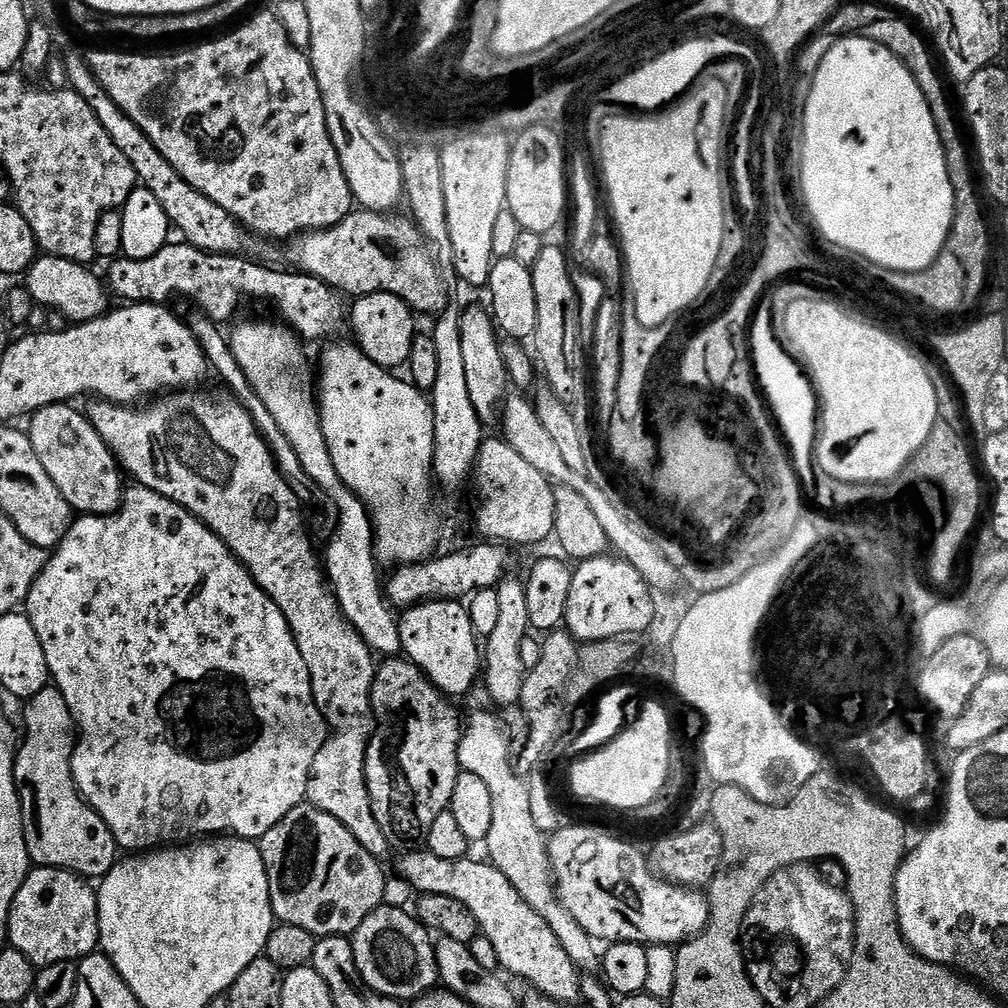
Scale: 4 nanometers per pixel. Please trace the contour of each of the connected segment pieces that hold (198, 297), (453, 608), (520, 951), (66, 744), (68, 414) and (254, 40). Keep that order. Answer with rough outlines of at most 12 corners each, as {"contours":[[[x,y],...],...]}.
{"contours":[[[169,242],[107,265],[113,297],[185,296],[225,322],[269,300],[301,341],[345,327],[337,293],[299,270]],[[430,600],[399,617],[403,655],[445,696],[482,676],[463,603]],[[408,850],[398,876],[458,898],[500,968],[562,1002],[581,969],[491,862]],[[54,686],[16,753],[28,859],[102,878],[116,839],[76,788],[78,733]],[[71,403],[32,413],[34,454],[73,513],[120,507],[122,469]],[[275,11],[177,56],[92,52],[114,102],[249,233],[354,197]]]}

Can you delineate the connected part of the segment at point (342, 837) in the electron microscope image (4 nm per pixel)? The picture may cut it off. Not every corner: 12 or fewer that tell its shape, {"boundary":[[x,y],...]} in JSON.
{"boundary":[[326,810],[259,841],[273,917],[346,936],[386,873]]}

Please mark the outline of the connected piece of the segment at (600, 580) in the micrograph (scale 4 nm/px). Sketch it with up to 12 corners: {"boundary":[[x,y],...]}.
{"boundary":[[612,554],[575,565],[563,627],[580,644],[652,627],[648,583]]}

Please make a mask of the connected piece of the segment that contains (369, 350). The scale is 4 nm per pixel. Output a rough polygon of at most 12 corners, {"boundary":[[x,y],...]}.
{"boundary":[[385,292],[357,296],[350,328],[370,362],[403,369],[417,317]]}

